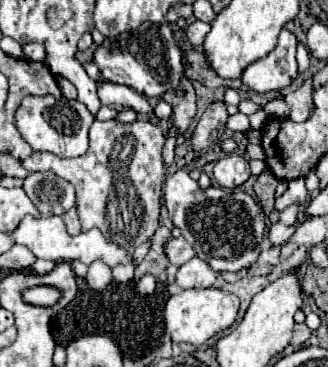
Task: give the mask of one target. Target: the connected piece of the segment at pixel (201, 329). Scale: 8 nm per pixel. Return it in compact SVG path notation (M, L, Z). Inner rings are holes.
M185 289L179 295L171 295L165 305L165 331L173 343L189 343L195 347L205 345L217 333L229 329L239 313L239 299L233 293L221 289Z

